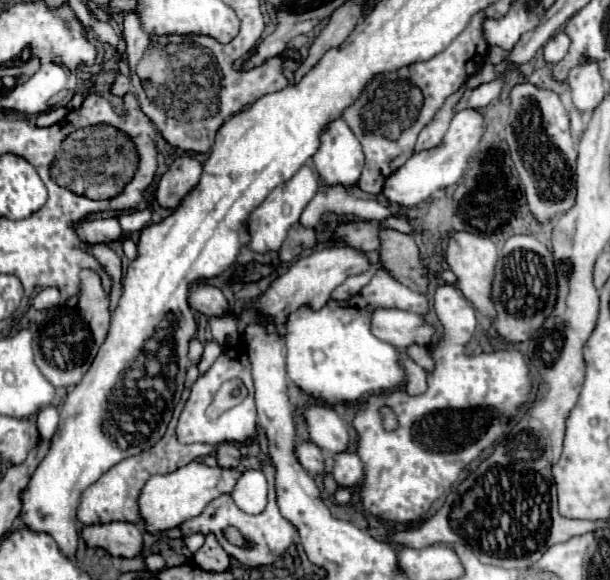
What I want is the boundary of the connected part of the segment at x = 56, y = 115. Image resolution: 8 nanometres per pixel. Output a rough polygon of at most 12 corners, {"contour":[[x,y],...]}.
{"contour":[[68,108],[54,110],[40,114],[36,118],[38,126],[52,126],[60,122]]}

